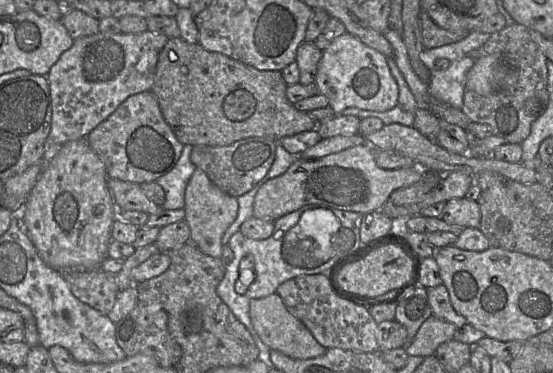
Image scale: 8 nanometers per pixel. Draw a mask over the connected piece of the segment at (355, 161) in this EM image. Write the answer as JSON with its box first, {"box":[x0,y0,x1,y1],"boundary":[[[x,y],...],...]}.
{"box":[253,143,428,221],"boundary":[[[365,143],[323,157],[295,156],[293,163],[283,174],[270,179],[259,188],[254,198],[253,216],[275,221],[311,204],[367,214],[381,210],[392,192],[418,182],[423,171],[428,170],[418,166],[380,168],[375,161],[375,148]]]}

